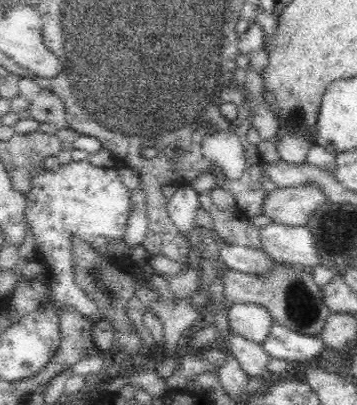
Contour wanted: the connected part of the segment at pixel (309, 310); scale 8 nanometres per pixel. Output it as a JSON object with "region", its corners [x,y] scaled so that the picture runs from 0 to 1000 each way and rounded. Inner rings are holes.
{"region":[[[748,627],[759,664],[748,674],[681,674],[675,681],[636,684],[625,701],[625,765],[639,770],[664,751],[714,751],[754,765],[770,800],[793,802],[815,817],[888,830],[930,775],[908,751],[902,711],[882,701],[874,674],[840,657],[773,644]]]}

